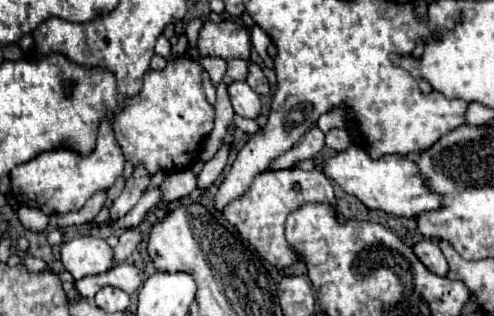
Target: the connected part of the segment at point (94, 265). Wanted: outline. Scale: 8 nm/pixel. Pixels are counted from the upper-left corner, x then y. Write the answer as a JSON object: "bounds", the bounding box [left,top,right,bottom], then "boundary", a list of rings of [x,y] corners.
{"bounds":[60,235,112,279],"boundary":[[[80,235],[62,243],[60,261],[74,279],[106,273],[112,267],[112,247],[104,239]]]}

